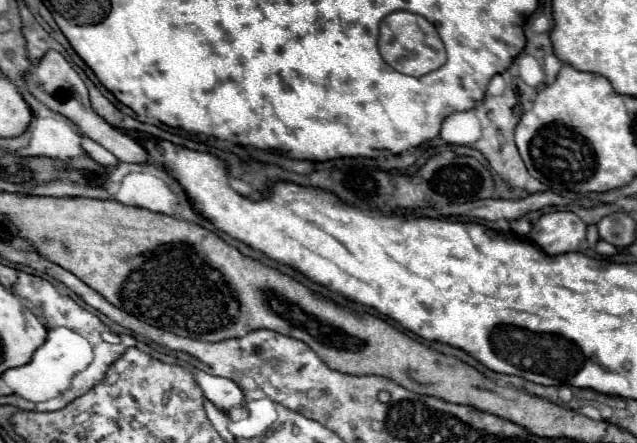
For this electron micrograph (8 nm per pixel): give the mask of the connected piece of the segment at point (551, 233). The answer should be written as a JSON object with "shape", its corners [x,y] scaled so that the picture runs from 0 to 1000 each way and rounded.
{"shape":[[[900,479],[852,483],[834,519],[834,542],[862,578],[909,564],[918,542],[918,501]]]}

